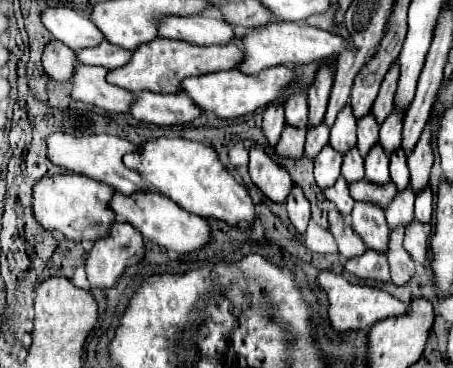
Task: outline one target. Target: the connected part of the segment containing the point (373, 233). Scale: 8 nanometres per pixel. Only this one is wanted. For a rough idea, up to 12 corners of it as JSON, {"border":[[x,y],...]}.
{"border":[[356,203],[352,229],[368,249],[386,253],[390,229],[384,211]]}

